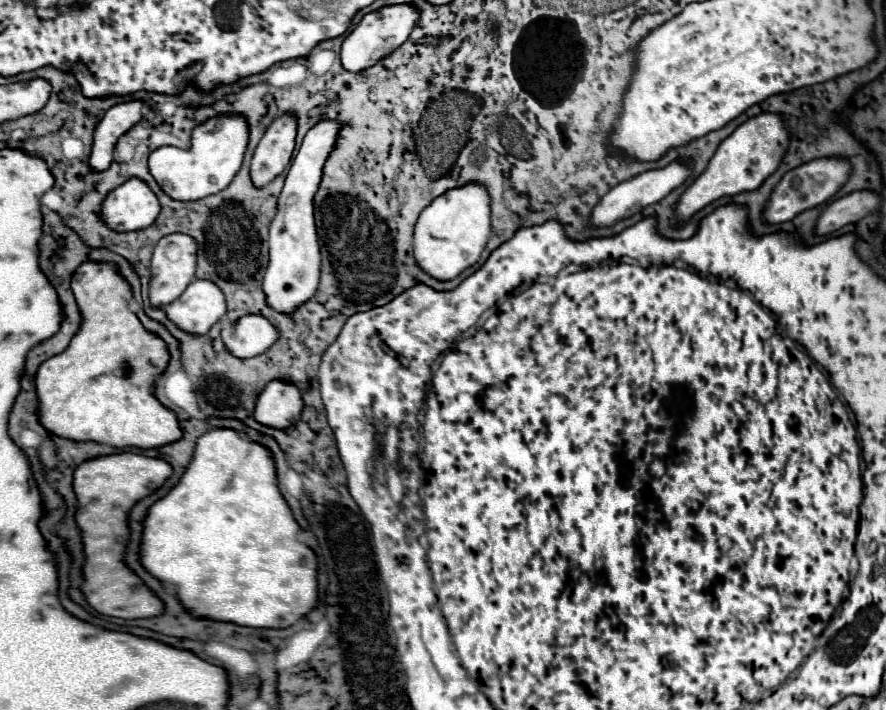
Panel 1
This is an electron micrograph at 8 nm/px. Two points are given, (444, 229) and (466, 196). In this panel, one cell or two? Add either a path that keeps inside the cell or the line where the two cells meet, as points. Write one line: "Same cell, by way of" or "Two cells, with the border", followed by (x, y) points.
Same cell, by way of (454, 209)

